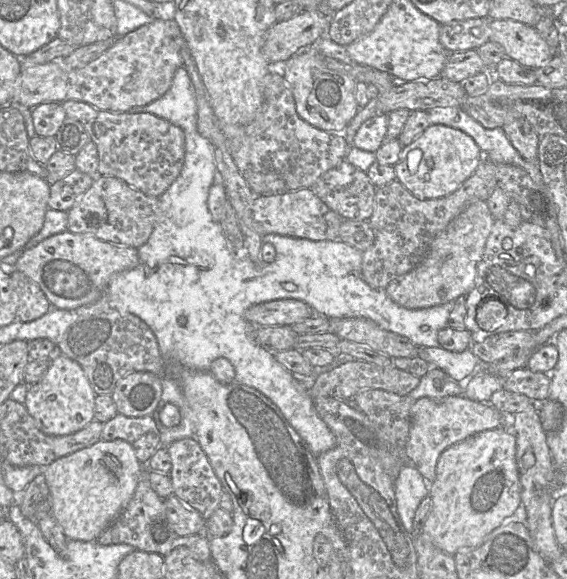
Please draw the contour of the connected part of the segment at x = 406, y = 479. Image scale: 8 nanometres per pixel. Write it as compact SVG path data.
M412 464L404 465L399 472L398 477L394 480L394 493L396 500L396 508L398 515L405 529L409 533L414 533L412 536L417 534L420 531L413 530L413 518L416 512L417 507L419 506L422 499L429 494L428 489L426 488L423 476Z

